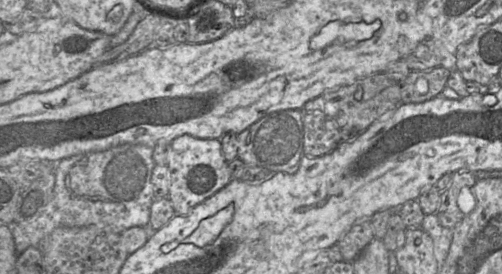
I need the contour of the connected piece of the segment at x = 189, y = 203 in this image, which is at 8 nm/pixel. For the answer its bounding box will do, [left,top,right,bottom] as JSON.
[165,135,231,215]

